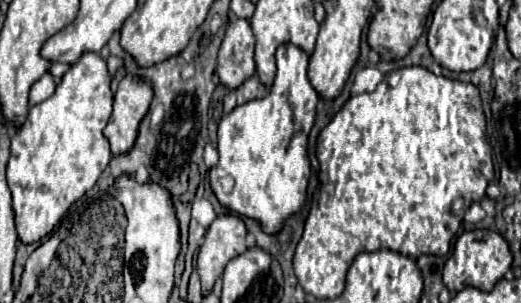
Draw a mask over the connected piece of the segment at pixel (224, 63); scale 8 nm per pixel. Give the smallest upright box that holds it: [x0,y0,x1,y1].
[216,18,256,90]

